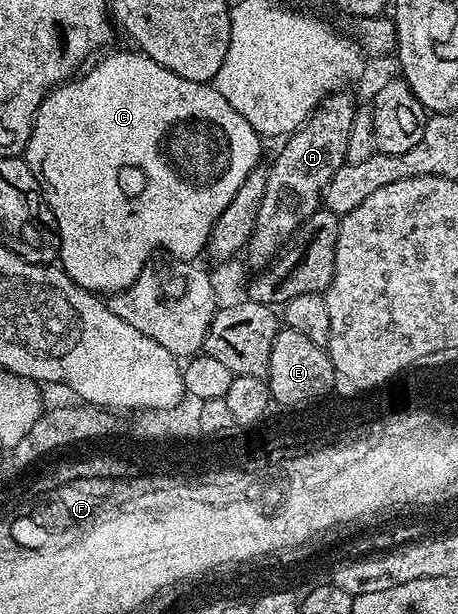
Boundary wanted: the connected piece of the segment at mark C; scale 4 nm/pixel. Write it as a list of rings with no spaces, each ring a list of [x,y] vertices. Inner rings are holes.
[[[132,51],[113,52],[110,56],[103,57],[90,72],[82,71],[76,78],[58,84],[39,106],[23,153],[25,163],[37,180],[37,185],[41,187],[45,201],[49,203],[55,221],[55,231],[61,239],[60,267],[65,269],[65,273],[79,287],[86,288],[94,294],[122,292],[127,286],[131,286],[131,282],[135,282],[143,266],[150,263],[154,255],[152,252],[156,248],[162,248],[165,251],[162,253],[179,260],[193,260],[200,252],[204,253],[219,214],[227,210],[227,202],[235,198],[235,190],[243,186],[247,174],[251,174],[251,170],[262,163],[262,137],[258,136],[251,122],[247,122],[247,118],[243,118],[243,114],[239,114],[239,110],[235,110],[235,106],[231,106],[231,102],[227,102],[227,98],[223,98],[223,94],[217,92],[212,83],[200,84],[187,78],[179,78],[171,70],[161,68],[159,62],[155,62],[144,52]]]

